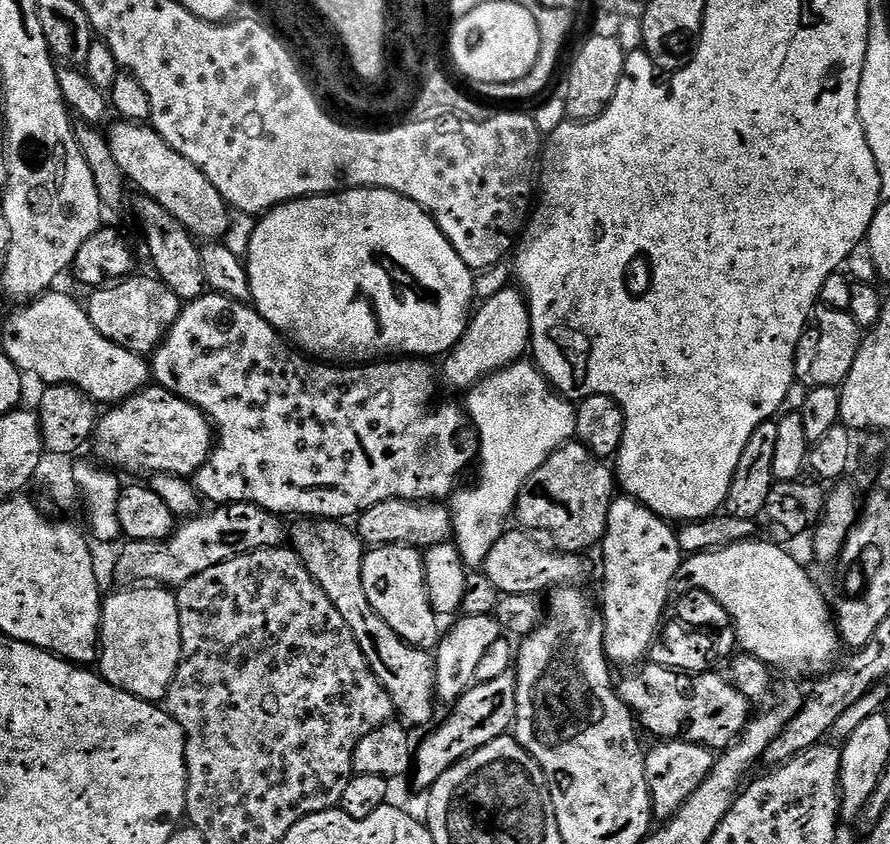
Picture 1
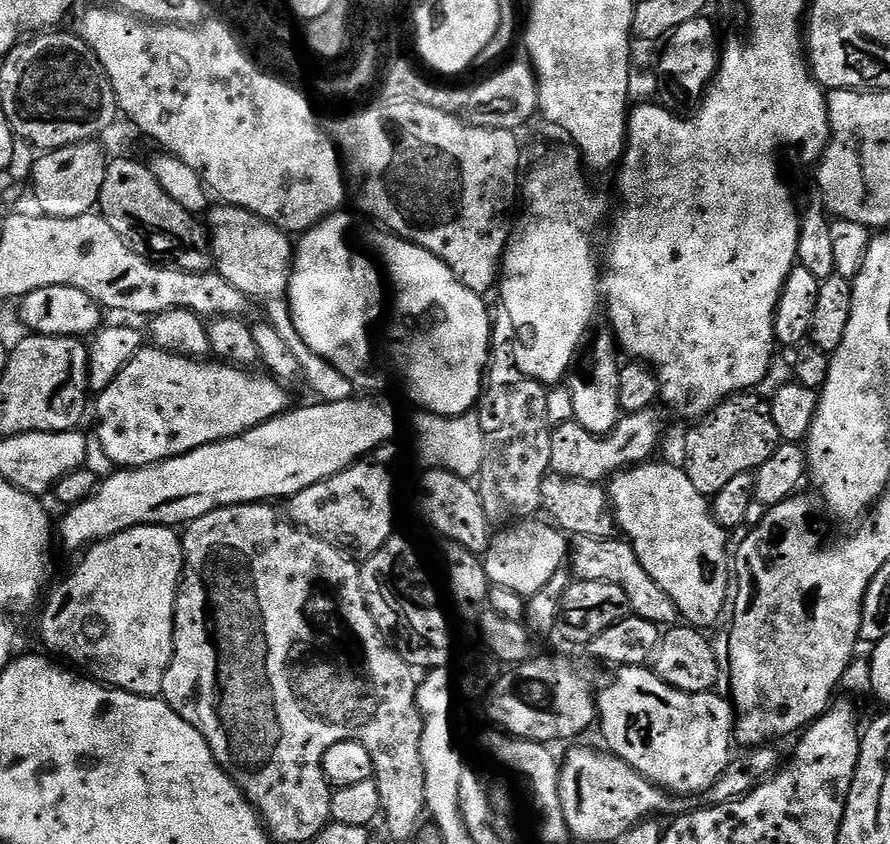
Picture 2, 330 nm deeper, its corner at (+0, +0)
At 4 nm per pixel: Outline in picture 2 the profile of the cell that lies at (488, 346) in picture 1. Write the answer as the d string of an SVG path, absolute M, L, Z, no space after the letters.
M351 398L346 401L330 401L313 402L305 408L293 407L291 410L284 412L280 416L275 416L273 420L262 422L262 426L254 426L254 430L246 430L242 434L238 434L229 440L219 440L213 444L206 446L198 446L198 450L190 450L181 456L175 456L169 460L163 460L157 464L151 464L145 468L126 468L123 470L113 471L113 476L108 476L99 481L96 489L91 492L85 500L81 500L79 504L73 504L67 509L68 512L64 516L64 521L58 524L58 540L65 544L68 548L87 549L89 546L101 541L108 540L111 536L117 536L119 532L125 532L131 528L135 528L137 524L163 524L165 526L187 526L193 520L202 518L206 514L210 514L219 508L229 508L235 504L259 504L261 502L275 501L275 496L284 496L283 498L291 498L297 496L302 490L306 490L310 486L314 486L318 482L322 482L326 478L330 478L334 474L338 474L342 470L346 470L350 465L358 460L364 459L365 456L375 453L377 448L383 448L389 443L388 440L396 432L396 416L388 408L383 408L380 404L371 404L368 400L358 400L359 398Z

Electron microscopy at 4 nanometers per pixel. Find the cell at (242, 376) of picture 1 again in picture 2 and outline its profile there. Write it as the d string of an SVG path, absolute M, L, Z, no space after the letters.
M145 346L130 358L130 362L120 371L118 378L106 386L106 390L98 393L94 400L94 412L96 408L96 440L100 443L100 448L104 451L104 456L110 463L116 464L117 469L126 468L145 468L151 464L157 464L163 460L169 460L175 456L186 454L190 450L198 450L198 446L213 444L219 440L229 440L246 430L254 430L254 426L262 426L262 422L273 420L275 416L280 416L289 411L288 404L289 389L285 385L279 384L277 380L272 379L267 374L261 374L259 371L238 368L234 364L225 364L223 362L213 362L208 358L193 358L191 356L182 356L178 352L167 352L155 346Z

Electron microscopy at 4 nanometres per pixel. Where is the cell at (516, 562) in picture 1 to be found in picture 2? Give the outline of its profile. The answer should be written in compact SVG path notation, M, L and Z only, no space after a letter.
M577 536L570 544L571 564L570 572L576 580L609 580L618 586L622 586L622 590L626 590L626 594L632 603L632 612L639 616L641 620L648 620L652 624L659 624L661 626L672 626L677 623L678 613L670 594L662 586L658 586L658 582L654 582L654 578L650 578L650 574L646 574L646 570L642 570L642 562L638 562L638 554L634 554L634 550L627 539L599 540L589 536Z

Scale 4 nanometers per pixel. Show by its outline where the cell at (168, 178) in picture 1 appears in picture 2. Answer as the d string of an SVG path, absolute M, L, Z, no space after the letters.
M213 207L206 216L215 271L250 298L261 296L265 302L271 302L276 296L284 296L294 255L293 241L288 241L291 240L289 233L244 208L219 207Z

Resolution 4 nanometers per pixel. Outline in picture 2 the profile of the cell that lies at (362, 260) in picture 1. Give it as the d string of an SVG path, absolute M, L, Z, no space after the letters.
M337 214L327 216L321 224L315 224L307 232L299 237L298 243L294 248L292 257L292 273L288 282L286 299L289 304L290 314L292 315L294 326L297 327L298 334L302 340L310 346L314 354L318 354L322 359L326 359L338 371L354 384L357 389L380 388L384 383L400 383L418 403L421 409L429 413L440 416L462 416L473 411L479 405L481 393L485 387L485 373L489 361L489 352L492 351L492 332L493 317L488 314L488 308L484 305L485 297L479 292L470 290L457 278L456 275L442 263L437 256L430 254L424 248L402 240L395 234L389 234L384 230L372 232L368 236L368 249L360 252L360 228L356 225L357 217L344 216L352 214Z

